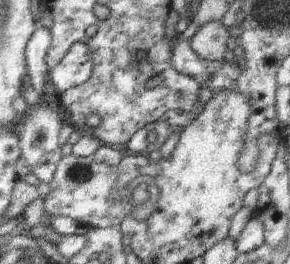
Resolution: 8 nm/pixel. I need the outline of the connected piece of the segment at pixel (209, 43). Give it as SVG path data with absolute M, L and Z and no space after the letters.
M211 20L199 26L189 39L194 53L205 60L218 61L224 59L228 50L229 31L221 24L221 20Z

